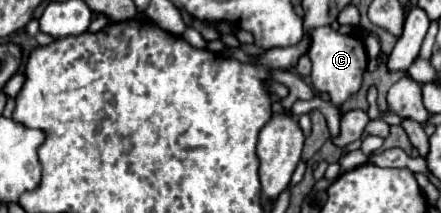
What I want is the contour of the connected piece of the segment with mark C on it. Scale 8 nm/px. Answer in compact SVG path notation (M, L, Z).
M331 26L311 30L311 38L313 38L313 44L309 50L309 58L313 62L313 72L311 72L313 88L317 92L329 94L331 102L339 108L351 94L355 94L361 88L363 74L367 68L365 44L361 38L349 36L349 34L339 34Z

